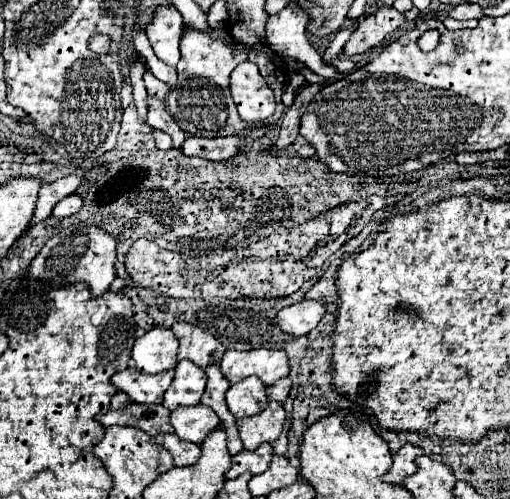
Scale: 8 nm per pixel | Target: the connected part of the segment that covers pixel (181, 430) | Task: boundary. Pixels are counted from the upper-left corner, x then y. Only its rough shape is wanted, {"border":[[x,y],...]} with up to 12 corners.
{"border":[[203,404],[171,412],[175,434],[187,442],[203,440],[221,420]]}

